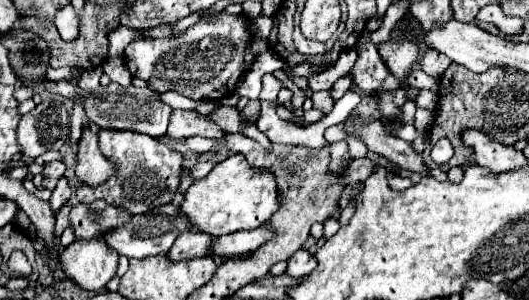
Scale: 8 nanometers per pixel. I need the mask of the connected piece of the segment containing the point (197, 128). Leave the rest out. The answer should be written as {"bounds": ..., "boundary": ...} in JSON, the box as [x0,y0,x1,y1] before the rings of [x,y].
{"bounds":[169,109,225,139],"boundary":[[[175,109],[173,111],[173,123],[169,123],[169,137],[177,137],[177,139],[185,139],[191,135],[203,135],[203,137],[219,137],[225,131],[215,125],[209,117],[199,115],[197,111],[181,111]]]}

